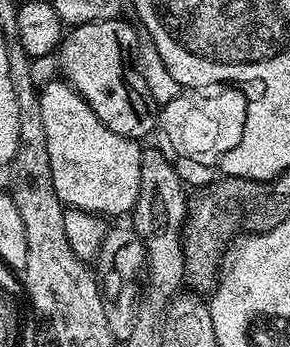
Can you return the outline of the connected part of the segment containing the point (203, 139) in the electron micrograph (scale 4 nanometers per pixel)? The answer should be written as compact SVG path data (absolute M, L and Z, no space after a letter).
M185 90L171 102L167 102L160 109L159 119L155 129L155 147L175 166L179 178L186 185L204 186L213 183L215 169L218 167L221 153L228 150L231 145L239 143L243 138L245 115L249 112L247 96L241 90L229 90L225 100L229 103L229 141L221 132L213 132L209 136L208 128L217 120L217 100L209 90Z

